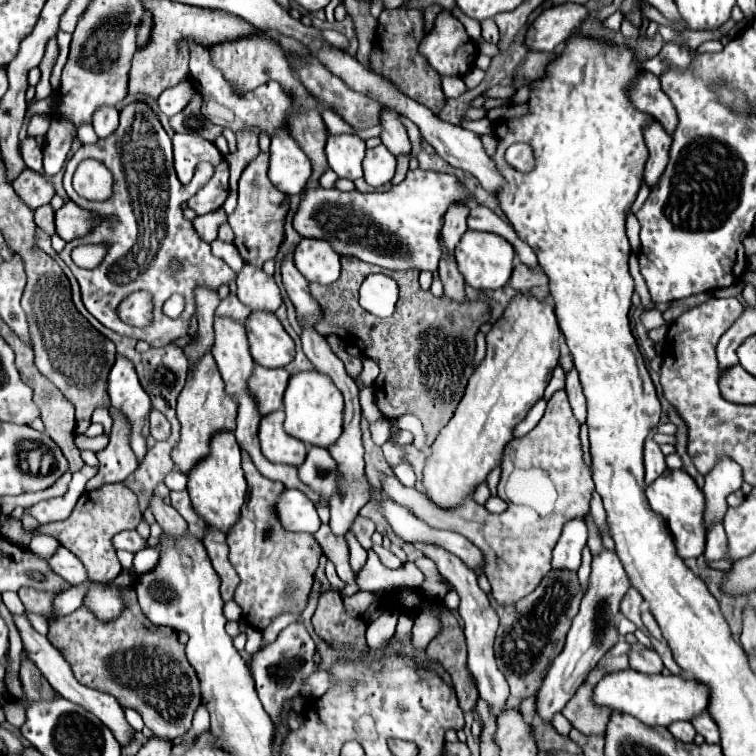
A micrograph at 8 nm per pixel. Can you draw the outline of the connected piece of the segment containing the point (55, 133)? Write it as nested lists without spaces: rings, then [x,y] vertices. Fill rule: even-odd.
[[[51,119],[49,131],[45,133],[45,147],[43,147],[43,173],[55,175],[65,165],[67,153],[71,151],[71,143],[77,137],[77,131],[65,123],[65,119]]]

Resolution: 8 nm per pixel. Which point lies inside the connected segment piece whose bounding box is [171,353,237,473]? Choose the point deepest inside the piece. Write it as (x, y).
(203, 407)

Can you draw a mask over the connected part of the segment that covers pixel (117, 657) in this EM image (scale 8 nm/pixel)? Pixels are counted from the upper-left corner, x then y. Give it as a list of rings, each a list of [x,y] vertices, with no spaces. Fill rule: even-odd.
[[[129,587],[125,589],[125,611],[121,613],[119,619],[111,623],[101,623],[97,621],[87,607],[79,607],[67,617],[57,617],[49,625],[47,639],[63,653],[65,661],[71,665],[75,679],[95,691],[103,691],[113,695],[121,707],[131,707],[141,717],[145,719],[145,725],[157,735],[165,739],[175,739],[181,737],[189,731],[191,719],[201,705],[201,695],[199,695],[199,679],[185,659],[185,645],[179,643],[177,631],[171,627],[159,627],[149,623],[149,619],[141,613],[137,595]]]

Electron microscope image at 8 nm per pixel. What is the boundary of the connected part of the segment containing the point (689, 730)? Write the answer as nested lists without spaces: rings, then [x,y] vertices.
[[[677,721],[677,723],[669,725],[669,731],[673,733],[675,739],[685,741],[685,743],[693,741],[693,737],[695,737],[695,729],[693,729],[693,725],[687,723],[687,721]]]

